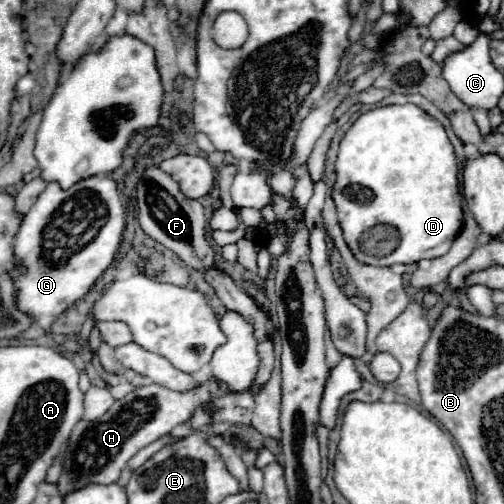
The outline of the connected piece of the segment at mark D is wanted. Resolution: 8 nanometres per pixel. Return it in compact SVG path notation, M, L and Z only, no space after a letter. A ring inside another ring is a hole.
M404 104L404 106L380 106L374 110L368 110L364 114L360 114L360 118L350 126L350 130L346 132L346 136L340 142L340 152L338 152L338 160L336 160L336 184L332 190L332 198L336 202L338 208L338 218L340 218L340 226L344 232L344 238L348 242L348 246L352 248L354 256L370 266L392 266L392 264L412 264L412 262L420 262L424 258L438 258L444 256L454 238L458 236L462 222L464 222L464 214L462 214L462 194L460 194L460 182L458 182L458 164L456 164L456 156L454 156L454 148L446 136L444 126L434 120L430 114L426 114L422 108L414 106L414 104Z

